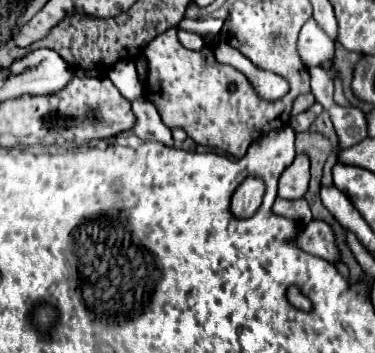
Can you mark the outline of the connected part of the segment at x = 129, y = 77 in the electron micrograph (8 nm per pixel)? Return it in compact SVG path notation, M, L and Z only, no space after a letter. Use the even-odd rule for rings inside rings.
M118 59L112 69L108 69L108 79L118 87L118 91L128 99L133 101L138 97L141 97L144 92L144 86L138 77L136 77L136 67L134 67L134 61L128 61L128 59Z

